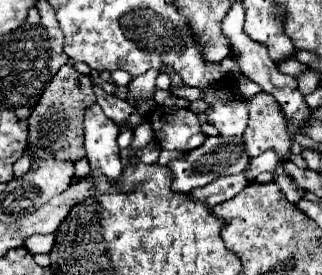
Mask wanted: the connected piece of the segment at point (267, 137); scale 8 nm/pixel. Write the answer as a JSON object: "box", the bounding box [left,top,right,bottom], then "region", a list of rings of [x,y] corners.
{"box":[244,92,292,180],"region":[[[260,92],[260,94],[252,96],[252,98],[248,98],[246,102],[248,102],[248,110],[250,110],[248,128],[246,128],[246,132],[244,132],[246,151],[251,158],[255,158],[260,155],[261,152],[268,150],[268,148],[274,150],[280,158],[281,165],[273,174],[275,176],[280,176],[280,180],[284,180],[284,176],[281,175],[286,173],[284,172],[282,165],[289,160],[288,155],[291,152],[292,144],[290,134],[288,134],[288,128],[286,128],[286,118],[284,118],[284,114],[280,112],[278,102],[276,102],[272,96],[268,96],[266,92]]]}

